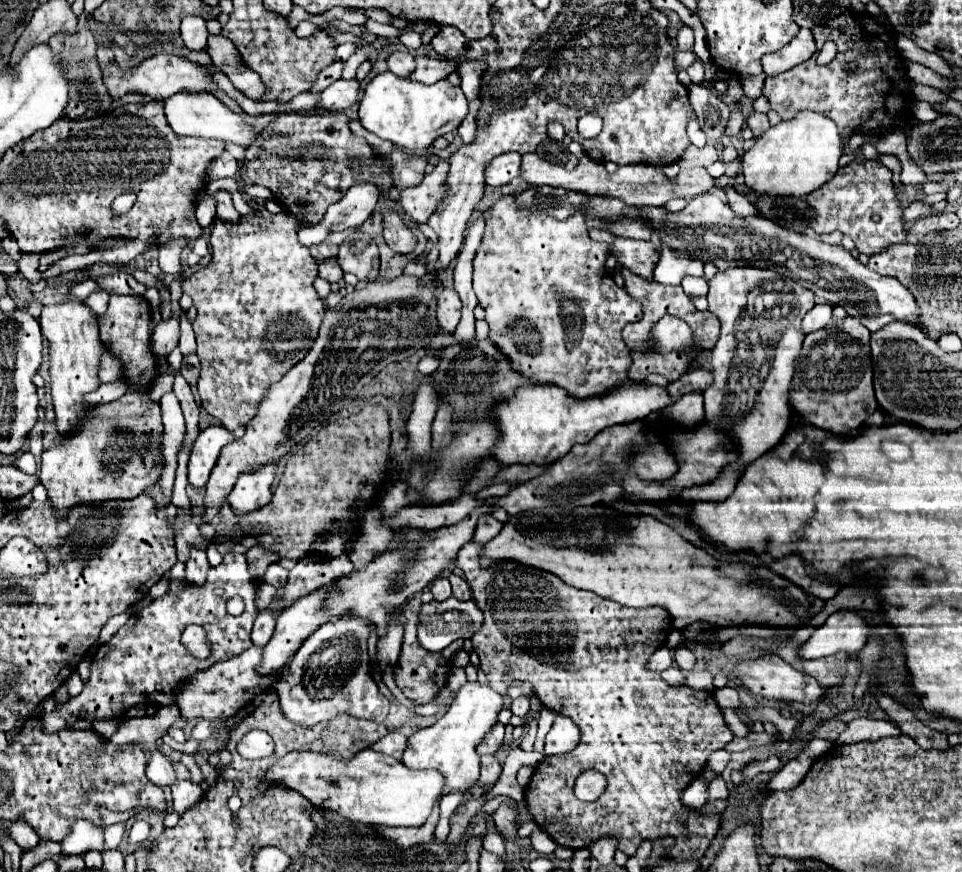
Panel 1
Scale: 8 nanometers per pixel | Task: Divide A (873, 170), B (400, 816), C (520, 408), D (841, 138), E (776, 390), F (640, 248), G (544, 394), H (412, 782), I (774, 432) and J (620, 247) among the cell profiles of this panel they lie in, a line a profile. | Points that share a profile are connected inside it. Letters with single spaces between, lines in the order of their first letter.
A
B H
C G
D
E I
F J

